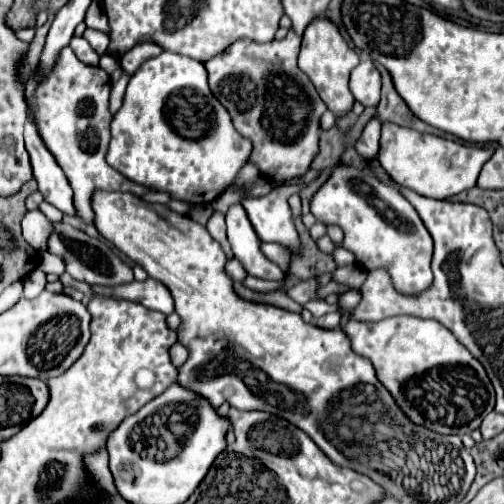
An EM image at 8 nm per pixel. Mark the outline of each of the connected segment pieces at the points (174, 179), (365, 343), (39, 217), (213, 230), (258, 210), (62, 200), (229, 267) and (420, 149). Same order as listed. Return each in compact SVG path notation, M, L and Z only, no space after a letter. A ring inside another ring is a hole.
M162 51L158 57L144 61L132 75L124 93L124 103L112 117L110 135L106 163L112 169L138 185L164 191L172 199L190 203L210 203L222 195L234 183L252 153L252 141L234 129L230 113L208 89L204 65L196 59L170 51Z
M408 315L388 317L376 323L348 321L340 323L340 329L350 339L352 351L360 357L366 357L374 369L378 381L390 391L402 413L420 427L426 427L440 435L466 435L480 427L482 419L494 409L494 389L482 367L482 363L444 329L444 325L428 319L416 319Z
M28 211L26 217L22 219L22 235L36 251L42 253L48 247L48 237L52 235L52 223L42 211Z
M214 213L214 215L210 217L210 221L208 221L206 229L208 229L208 233L210 233L210 235L212 235L220 245L222 245L224 253L226 253L228 257L232 257L232 251L230 251L228 239L226 239L226 223L224 223L222 213Z
M280 187L272 189L262 197L244 199L242 207L248 213L248 219L260 241L278 243L290 251L300 251L300 235L294 227L292 213L288 207L288 197L300 187Z
M26 119L24 139L26 139L26 149L30 153L34 179L38 181L38 191L44 195L48 203L58 207L64 215L76 217L78 213L72 199L72 187L68 185L68 179L64 177L56 161L52 161L52 155L46 153L44 143L36 133L36 125L32 125L32 119Z
M228 259L226 261L226 269L224 269L234 281L242 281L244 277L246 277L246 273L244 273L244 267L240 265L240 261L236 261L236 259Z
M382 123L378 161L386 169L386 173L402 187L408 187L418 195L430 199L446 199L472 189L476 185L482 165L492 157L492 153L492 147L468 147L436 135L404 129L394 123Z

